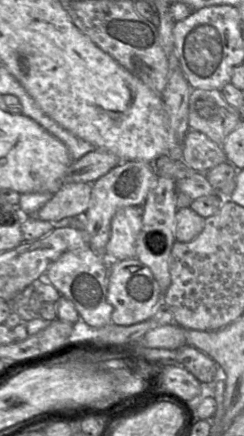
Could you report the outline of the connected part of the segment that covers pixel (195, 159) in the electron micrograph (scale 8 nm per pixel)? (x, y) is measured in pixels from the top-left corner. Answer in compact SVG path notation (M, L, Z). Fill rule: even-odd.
M191 129L184 138L183 160L193 171L201 173L228 161L223 146L217 145L205 134Z

